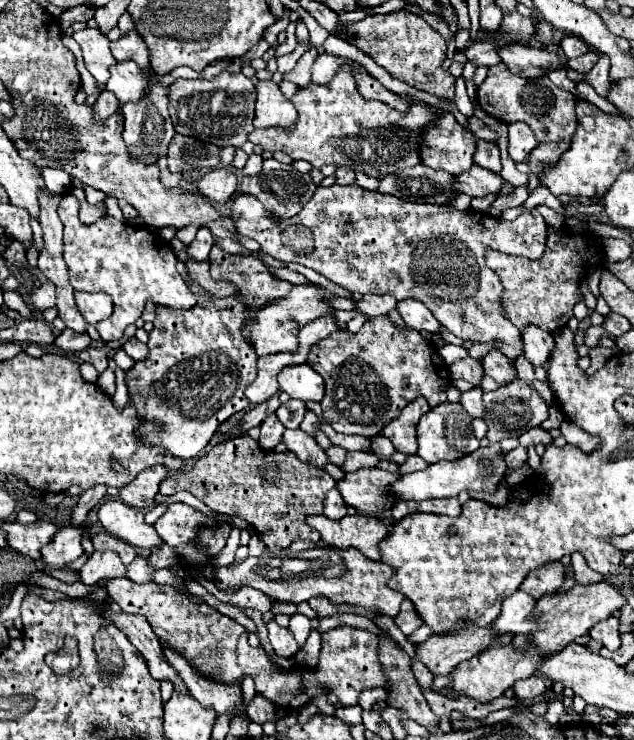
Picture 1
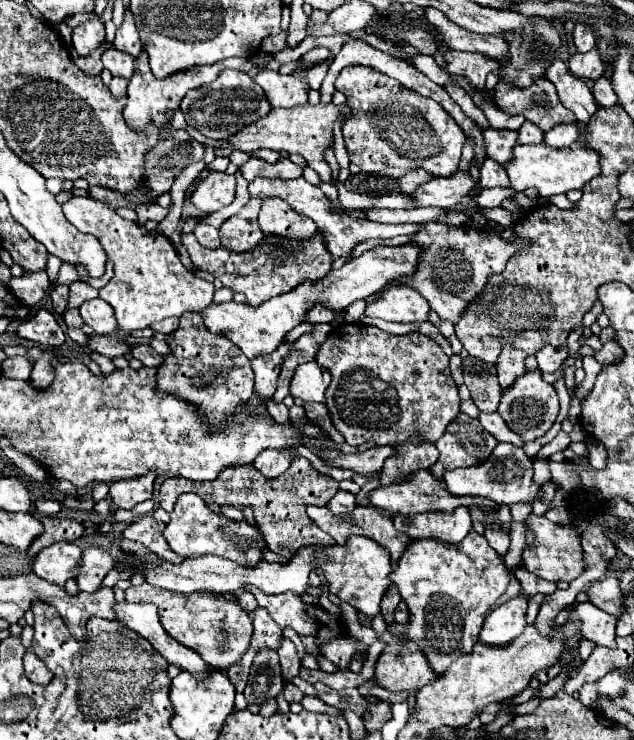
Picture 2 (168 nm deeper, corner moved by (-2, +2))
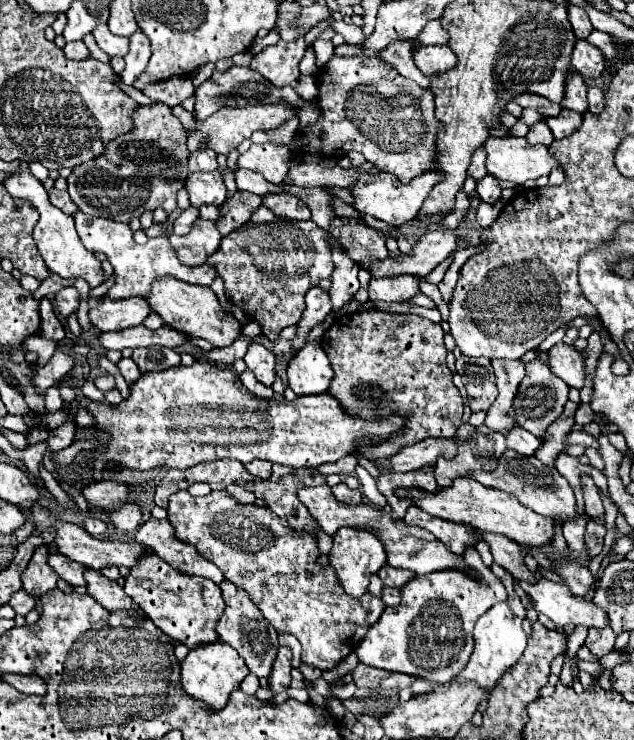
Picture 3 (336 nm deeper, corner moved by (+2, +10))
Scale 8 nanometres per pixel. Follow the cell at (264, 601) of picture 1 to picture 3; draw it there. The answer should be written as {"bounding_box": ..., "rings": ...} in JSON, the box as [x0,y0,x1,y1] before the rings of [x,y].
{"bounding_box":[216,580,278,678],"rings":[[[224,580],[220,584],[222,588],[222,594],[224,594],[224,602],[226,602],[226,610],[224,614],[220,616],[218,624],[216,624],[216,632],[218,632],[218,638],[226,644],[230,644],[244,660],[246,660],[246,666],[250,668],[252,674],[256,674],[258,678],[266,678],[272,670],[272,664],[274,664],[274,658],[276,658],[276,652],[278,652],[278,634],[276,630],[264,620],[262,612],[256,608],[256,604],[248,598],[248,594],[230,584],[228,580]]]}

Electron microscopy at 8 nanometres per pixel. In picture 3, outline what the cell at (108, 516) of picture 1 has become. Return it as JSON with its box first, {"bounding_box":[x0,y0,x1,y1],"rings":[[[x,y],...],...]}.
{"bounding_box":[136,518,224,584],"rings":[[[150,518],[148,522],[144,522],[138,532],[136,532],[136,540],[144,546],[148,546],[152,552],[156,552],[162,560],[170,562],[172,566],[176,566],[176,570],[190,574],[190,576],[202,576],[212,580],[214,584],[222,584],[224,576],[222,570],[214,564],[210,564],[208,560],[204,560],[194,546],[178,540],[174,536],[174,528],[168,520],[156,520]]]}

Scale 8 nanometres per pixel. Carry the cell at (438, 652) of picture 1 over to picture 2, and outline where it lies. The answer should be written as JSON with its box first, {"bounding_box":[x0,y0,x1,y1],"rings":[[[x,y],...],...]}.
{"bounding_box":[374,642,438,692],"rings":[[[406,642],[406,644],[388,644],[384,648],[384,652],[380,654],[378,662],[376,662],[374,676],[386,690],[392,690],[392,692],[422,688],[426,684],[432,684],[438,678],[438,674],[432,672],[432,666],[430,666],[426,654],[418,652],[416,644],[410,644],[410,642]]]}

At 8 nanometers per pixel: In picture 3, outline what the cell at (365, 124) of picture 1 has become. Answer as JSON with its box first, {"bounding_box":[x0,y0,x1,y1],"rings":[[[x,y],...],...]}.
{"bounding_box":[188,102,292,154],"rings":[[[284,102],[280,104],[258,104],[258,106],[242,106],[242,108],[222,108],[214,112],[210,118],[196,120],[196,126],[192,132],[188,132],[188,148],[190,152],[196,152],[198,148],[210,148],[216,154],[228,154],[234,150],[244,138],[250,138],[252,132],[256,130],[272,130],[278,128],[282,122],[292,118],[292,106],[286,106]]]}

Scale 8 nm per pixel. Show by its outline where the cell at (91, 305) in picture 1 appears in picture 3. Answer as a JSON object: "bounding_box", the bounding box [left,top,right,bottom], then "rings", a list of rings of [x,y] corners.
{"bounding_box":[90,296,150,332],"rings":[[[138,296],[130,300],[110,300],[104,298],[98,308],[90,310],[90,320],[100,332],[110,332],[110,330],[126,330],[132,326],[138,326],[144,322],[144,318],[150,314],[148,302]]]}

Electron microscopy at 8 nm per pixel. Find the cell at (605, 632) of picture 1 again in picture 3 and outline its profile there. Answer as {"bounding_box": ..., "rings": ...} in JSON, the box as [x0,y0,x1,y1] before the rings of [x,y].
{"bounding_box":[528,580,608,628],"rings":[[[540,580],[532,586],[532,592],[528,592],[532,598],[532,606],[536,612],[548,616],[556,626],[596,626],[604,628],[608,624],[606,614],[594,606],[594,602],[586,602],[580,596],[574,596],[566,584]]]}

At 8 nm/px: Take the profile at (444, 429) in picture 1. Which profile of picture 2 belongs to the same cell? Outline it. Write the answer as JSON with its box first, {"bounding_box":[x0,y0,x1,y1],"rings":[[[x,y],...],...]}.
{"bounding_box":[430,412,498,478],"rings":[[[460,412],[448,426],[442,438],[436,442],[440,450],[438,462],[430,468],[436,478],[442,478],[442,472],[448,468],[464,468],[474,466],[486,458],[490,458],[494,446],[498,442],[490,432],[486,432],[476,418]]]}

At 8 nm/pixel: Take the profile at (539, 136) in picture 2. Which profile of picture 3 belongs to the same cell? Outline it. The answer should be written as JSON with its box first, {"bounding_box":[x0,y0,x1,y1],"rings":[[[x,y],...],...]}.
{"bounding_box":[526,122,554,146],"rings":[[[538,122],[538,124],[530,126],[530,132],[528,132],[526,140],[528,140],[530,144],[544,144],[544,146],[550,146],[550,144],[554,142],[554,136],[552,136],[552,132],[550,132],[550,128],[548,128],[546,122]]]}

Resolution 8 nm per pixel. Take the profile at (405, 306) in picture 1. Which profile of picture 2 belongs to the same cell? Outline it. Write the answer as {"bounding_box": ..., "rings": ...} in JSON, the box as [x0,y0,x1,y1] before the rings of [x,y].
{"bounding_box":[364,286,428,324],"rings":[[[394,286],[384,290],[374,304],[368,304],[364,316],[408,324],[428,320],[428,312],[428,302],[416,290],[408,286]]]}

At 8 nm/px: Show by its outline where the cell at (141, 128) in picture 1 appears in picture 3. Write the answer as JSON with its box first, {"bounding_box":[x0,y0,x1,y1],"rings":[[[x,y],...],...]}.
{"bounding_box":[122,28,150,86],"rings":[[[140,28],[130,36],[130,50],[124,56],[124,60],[126,60],[126,68],[122,72],[122,80],[124,84],[132,86],[132,82],[144,72],[150,60],[150,40]]]}

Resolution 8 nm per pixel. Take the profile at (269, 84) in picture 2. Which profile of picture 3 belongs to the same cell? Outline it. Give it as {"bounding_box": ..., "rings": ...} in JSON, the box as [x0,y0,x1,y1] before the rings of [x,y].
{"bounding_box":[250,40,308,86],"rings":[[[280,40],[274,46],[266,46],[258,56],[254,56],[250,68],[256,70],[256,72],[260,72],[274,86],[296,86],[298,84],[298,76],[300,76],[298,74],[298,64],[300,64],[300,60],[302,60],[302,56],[306,52],[306,46],[308,44],[302,42],[302,40],[296,40],[296,42],[284,42],[284,40]]]}

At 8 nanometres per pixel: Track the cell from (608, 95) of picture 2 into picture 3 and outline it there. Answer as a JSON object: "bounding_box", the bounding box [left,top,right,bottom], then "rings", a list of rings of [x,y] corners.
{"bounding_box":[588,86,604,114],"rings":[[[592,86],[588,90],[588,112],[592,114],[600,114],[604,110],[604,92],[596,86]]]}

